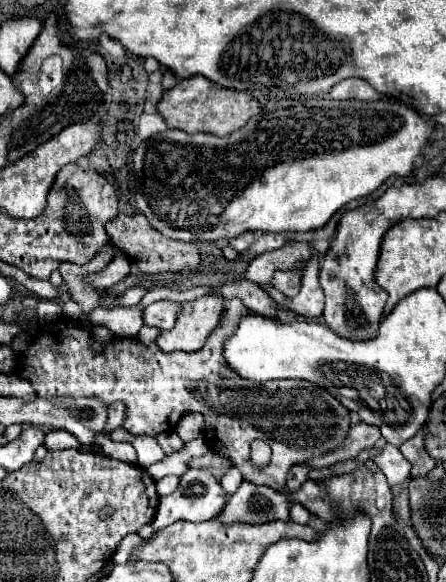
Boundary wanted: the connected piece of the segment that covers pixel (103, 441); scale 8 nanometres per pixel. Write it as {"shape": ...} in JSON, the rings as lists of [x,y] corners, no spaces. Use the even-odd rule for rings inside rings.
{"shape":[[[99,434],[99,436],[95,438],[95,442],[101,444],[101,446],[103,446],[103,452],[109,452],[109,456],[113,456],[113,458],[119,458],[119,460],[125,460],[125,462],[137,458],[133,446],[127,444],[127,442],[113,442],[113,440],[111,440],[109,436],[105,436],[105,434]]]}

